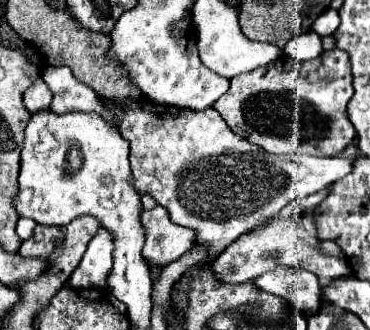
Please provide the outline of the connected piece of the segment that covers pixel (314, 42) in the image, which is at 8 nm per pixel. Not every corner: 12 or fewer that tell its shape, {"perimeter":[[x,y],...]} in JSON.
{"perimeter":[[315,31],[295,35],[285,53],[293,59],[315,59],[323,53]]}

